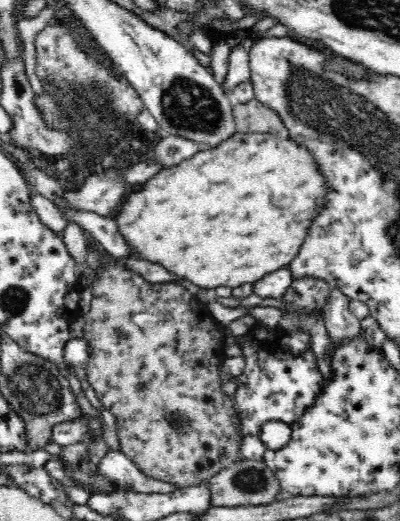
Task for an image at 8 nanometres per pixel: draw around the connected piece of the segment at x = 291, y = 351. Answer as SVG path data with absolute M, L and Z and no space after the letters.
M257 323L243 335L240 344L245 359L243 374L236 380L236 392L232 396L233 406L230 407L230 418L234 429L234 444L237 444L237 454L233 456L232 464L243 461L261 461L268 452L267 446L261 441L260 434L265 423L273 421L286 422L293 425L316 405L317 397L328 388L329 380L319 370L318 356L312 349L312 329L309 324L287 323L282 326L269 326Z

